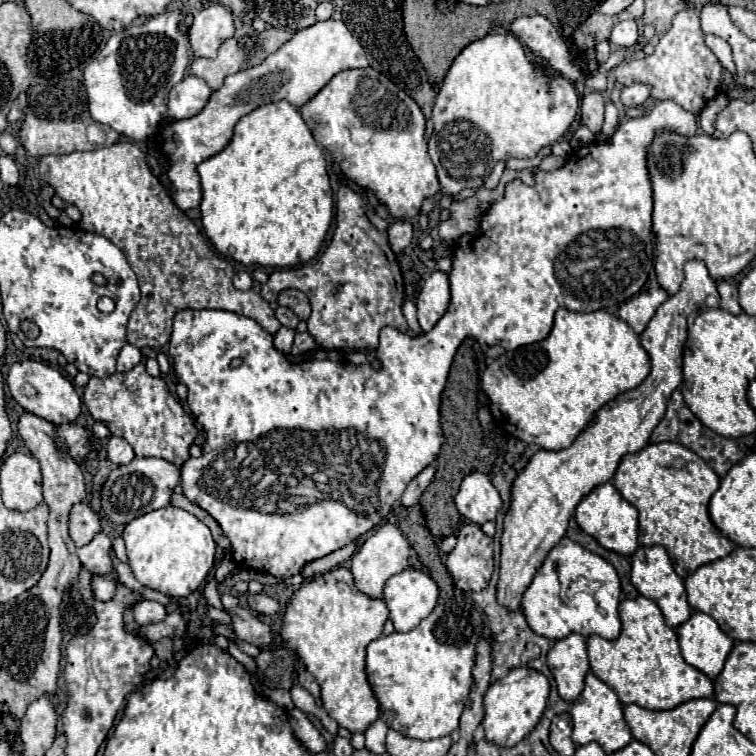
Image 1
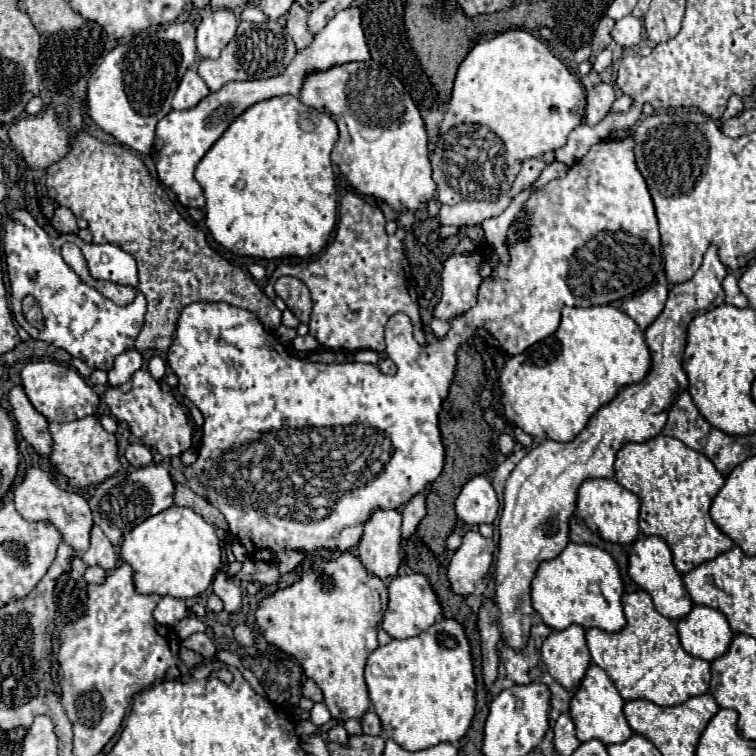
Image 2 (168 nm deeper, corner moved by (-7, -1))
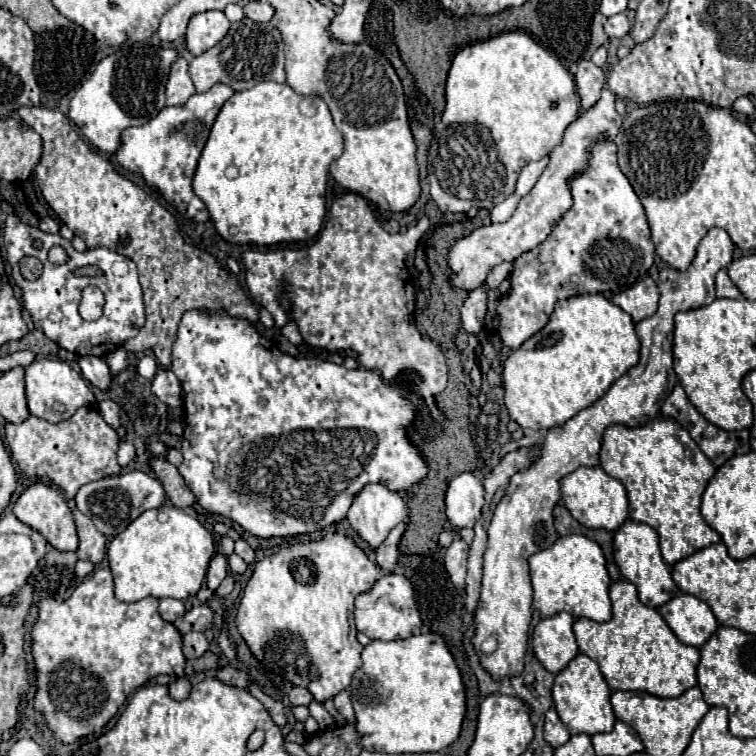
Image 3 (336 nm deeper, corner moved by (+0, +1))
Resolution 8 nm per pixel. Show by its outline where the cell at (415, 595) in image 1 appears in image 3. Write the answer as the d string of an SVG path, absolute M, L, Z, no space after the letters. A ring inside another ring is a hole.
M396 573L384 575L374 583L374 587L368 593L358 595L354 615L358 631L366 633L370 639L382 639L382 641L406 639L414 633L420 633L422 629L422 617L414 599L414 587L404 575Z

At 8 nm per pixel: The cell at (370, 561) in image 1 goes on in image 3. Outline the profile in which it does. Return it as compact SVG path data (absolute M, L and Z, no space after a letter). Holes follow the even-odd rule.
M366 485L348 511L348 523L372 549L378 549L386 535L406 517L404 499L384 485Z

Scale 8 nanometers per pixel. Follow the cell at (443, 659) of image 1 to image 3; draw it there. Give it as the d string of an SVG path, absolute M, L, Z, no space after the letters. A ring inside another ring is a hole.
M438 633L396 641L372 641L362 651L362 667L352 677L356 729L368 751L434 753L460 735L466 695L460 669Z

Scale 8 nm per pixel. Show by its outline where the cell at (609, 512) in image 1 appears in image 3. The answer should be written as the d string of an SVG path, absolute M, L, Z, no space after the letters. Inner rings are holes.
M578 467L574 473L560 481L562 501L572 513L572 517L588 529L606 529L616 531L628 519L628 495L624 485L606 475L600 467Z

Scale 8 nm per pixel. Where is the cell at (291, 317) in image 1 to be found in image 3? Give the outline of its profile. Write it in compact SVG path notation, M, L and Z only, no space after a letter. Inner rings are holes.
M344 193L334 199L328 211L328 221L312 245L300 249L254 249L242 255L250 295L272 313L278 327L284 327L288 323L288 313L278 305L278 287L280 281L288 283L292 313L308 345L328 351L354 351L358 353L358 359L364 367L380 371L386 381L392 381L402 369L412 369L414 377L418 379L418 383L412 387L414 397L436 395L446 387L446 359L440 347L428 337L423 338L414 325L414 287L404 265L406 255L415 252L429 227L428 217L423 216L407 227L405 232L391 235L376 221L368 201L362 195Z

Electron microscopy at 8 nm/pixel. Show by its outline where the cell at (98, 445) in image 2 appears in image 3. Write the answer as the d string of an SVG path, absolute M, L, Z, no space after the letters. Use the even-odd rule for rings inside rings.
M80 407L70 419L56 425L38 417L28 417L20 425L8 423L6 441L14 461L28 477L42 481L50 479L66 493L68 499L74 499L82 485L120 473L120 465L116 461L120 439L116 431L100 419L96 407Z

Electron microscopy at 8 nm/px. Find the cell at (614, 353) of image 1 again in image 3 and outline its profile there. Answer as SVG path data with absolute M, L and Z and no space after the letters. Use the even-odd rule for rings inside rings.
M578 295L570 299L562 299L556 303L554 313L550 315L548 325L532 335L524 345L504 361L502 381L504 381L504 405L510 417L522 429L554 429L562 427L568 419L572 419L578 411L596 403L610 385L622 377L628 369L632 369L640 359L640 341L634 331L634 323L628 313L624 313L618 305L608 301L604 295Z

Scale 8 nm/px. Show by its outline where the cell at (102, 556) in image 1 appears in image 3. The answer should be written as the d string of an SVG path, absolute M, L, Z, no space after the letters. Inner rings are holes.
M74 507L74 521L78 527L78 537L80 537L80 547L76 551L78 559L100 563L106 555L106 537L94 527L90 517L82 515L76 507Z

